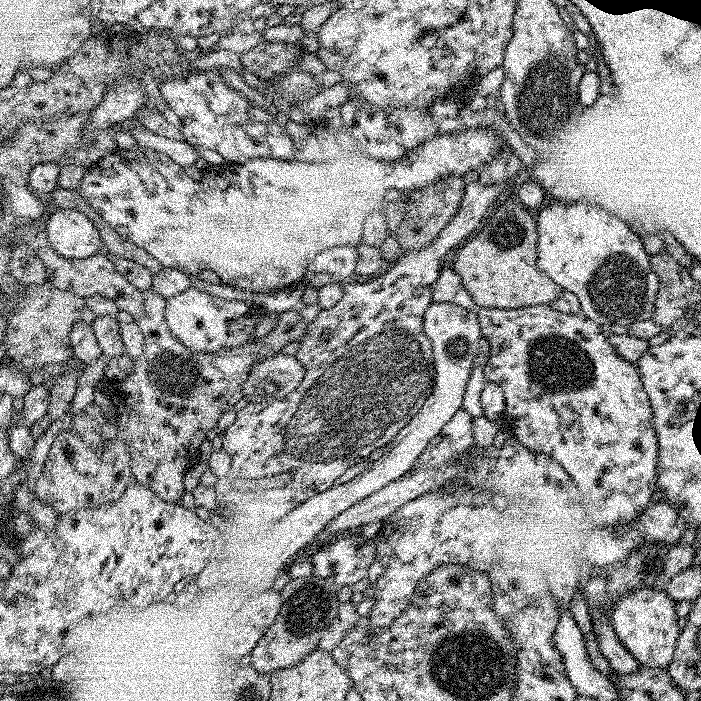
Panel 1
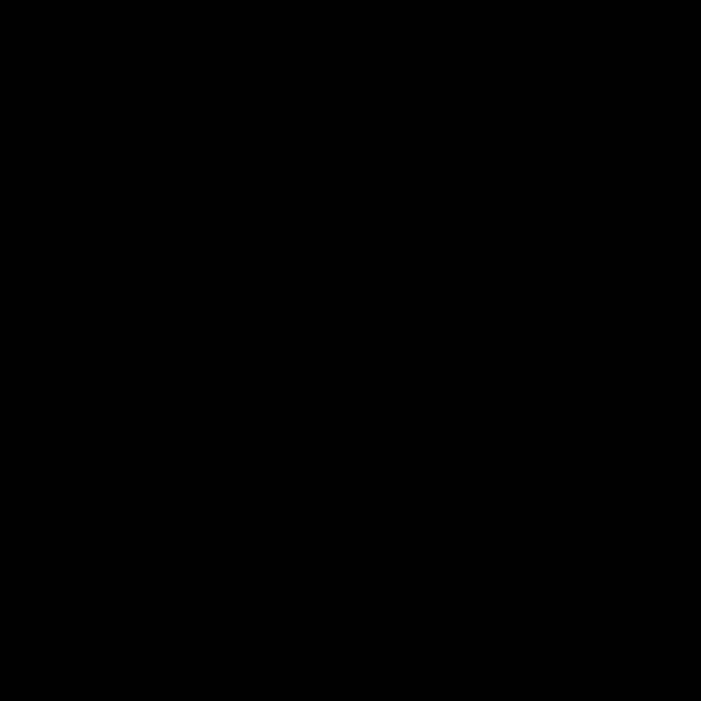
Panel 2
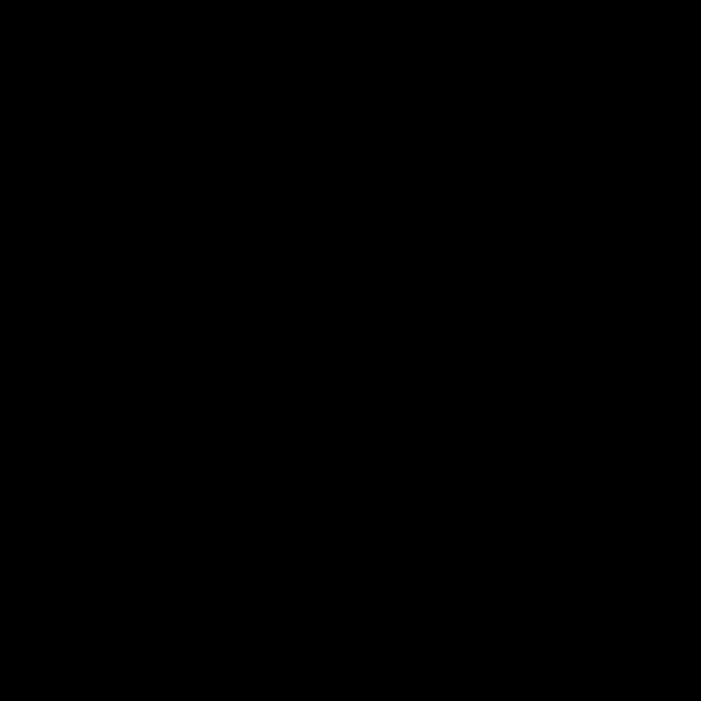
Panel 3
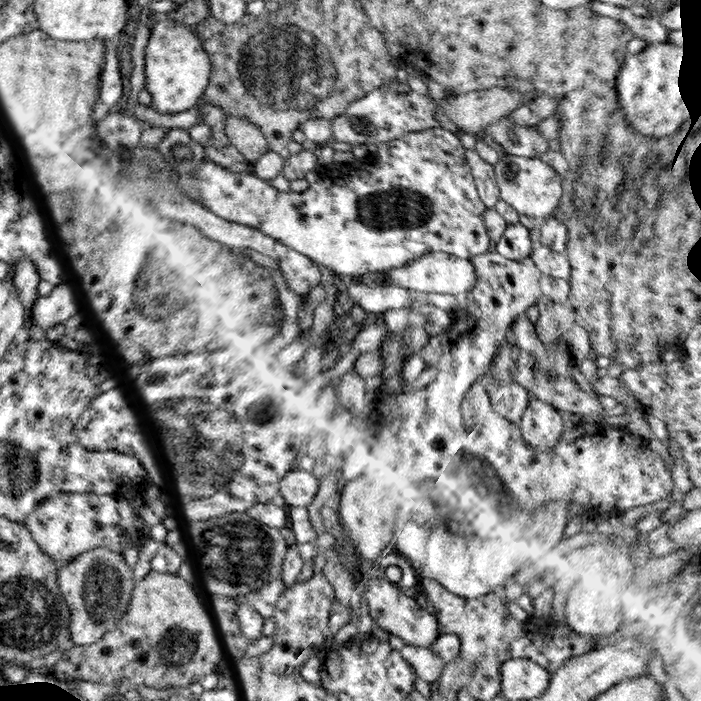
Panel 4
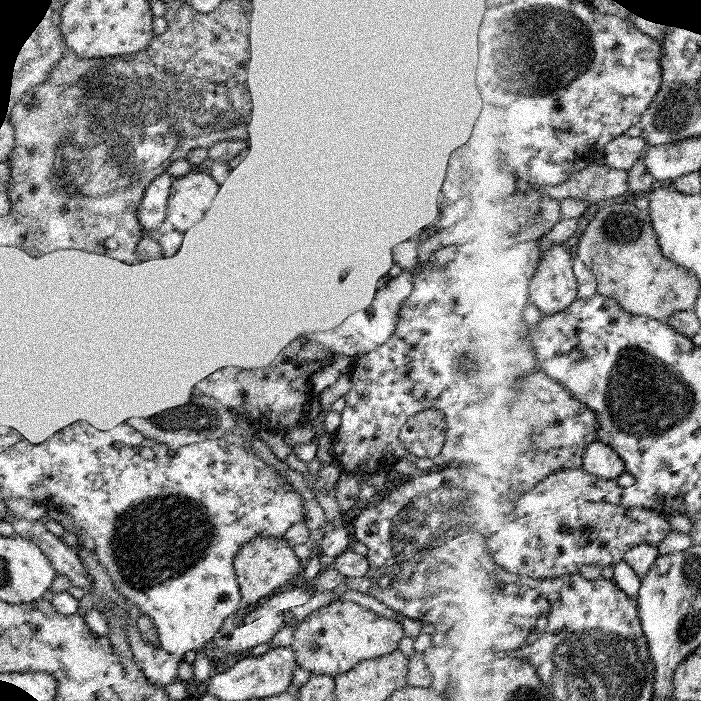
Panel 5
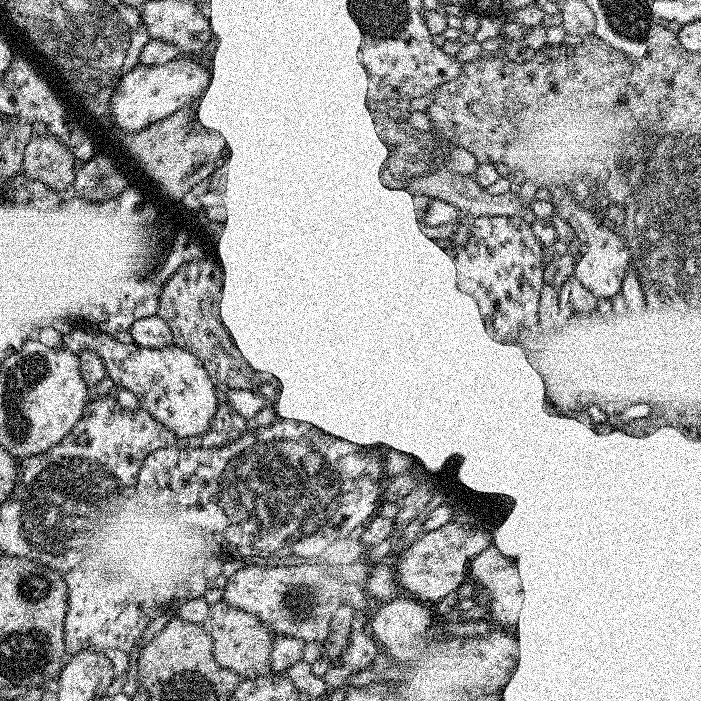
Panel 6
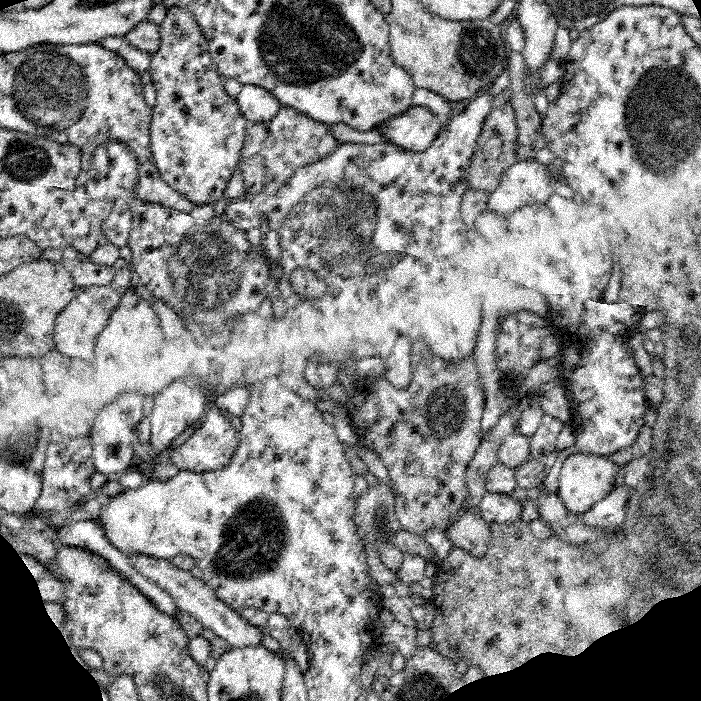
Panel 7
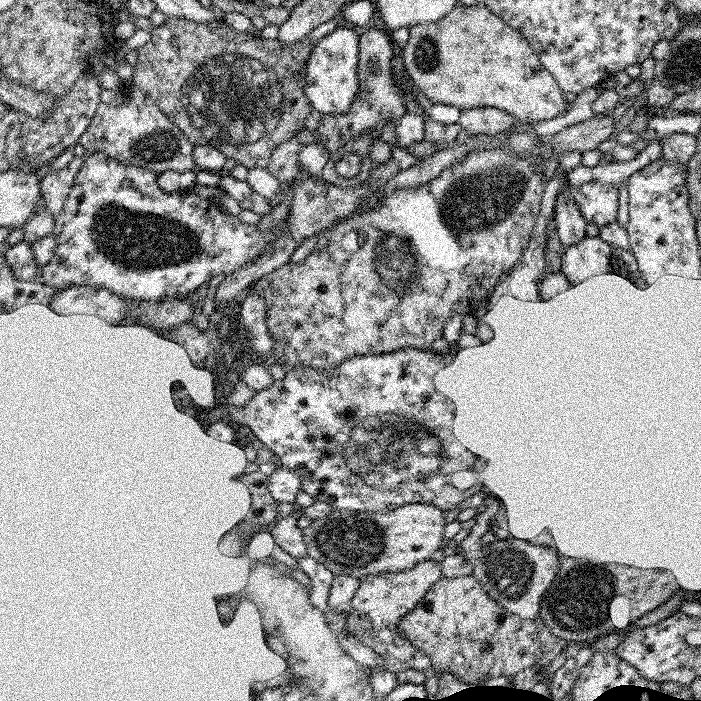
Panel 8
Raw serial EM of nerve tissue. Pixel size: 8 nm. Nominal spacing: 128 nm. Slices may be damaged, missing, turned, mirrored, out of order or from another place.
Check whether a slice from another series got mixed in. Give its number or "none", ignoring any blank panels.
none

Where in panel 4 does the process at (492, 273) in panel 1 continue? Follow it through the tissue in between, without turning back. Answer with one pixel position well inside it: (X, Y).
(27, 82)

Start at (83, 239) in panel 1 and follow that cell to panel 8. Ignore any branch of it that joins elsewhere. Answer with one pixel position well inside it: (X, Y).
(8, 199)

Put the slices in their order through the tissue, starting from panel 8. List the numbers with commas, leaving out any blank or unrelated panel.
8, 4, 6, 5, 7, 1

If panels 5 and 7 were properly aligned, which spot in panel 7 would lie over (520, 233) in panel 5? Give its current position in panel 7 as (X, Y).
(485, 153)

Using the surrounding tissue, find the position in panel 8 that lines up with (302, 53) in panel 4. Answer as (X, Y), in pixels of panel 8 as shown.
(221, 83)

